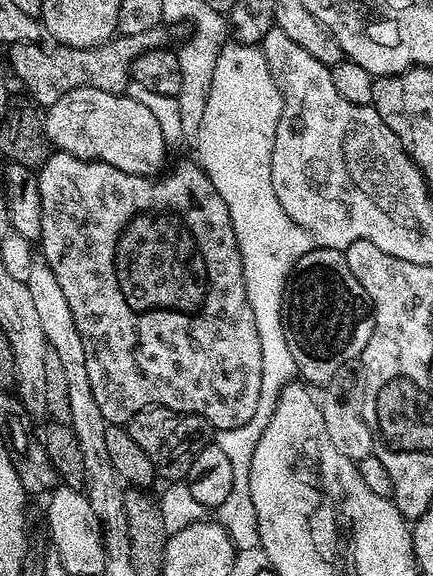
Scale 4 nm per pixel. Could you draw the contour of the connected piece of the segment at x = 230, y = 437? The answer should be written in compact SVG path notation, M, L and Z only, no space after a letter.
M235 40L225 41L214 64L214 80L210 80L210 96L206 96L202 128L198 128L198 136L194 139L194 158L200 163L206 176L210 176L210 184L218 188L218 196L226 200L226 208L234 224L234 236L238 240L242 276L246 280L246 300L250 300L250 312L254 312L254 328L258 328L258 348L262 348L262 392L258 396L258 412L254 412L254 416L250 416L246 424L229 430L217 430L214 434L214 444L222 448L222 452L226 452L234 468L234 488L230 488L230 496L226 496L226 500L218 508L218 521L232 537L232 543L237 550L260 545L258 516L254 516L254 500L250 500L250 460L266 424L270 424L274 416L280 393L298 374L294 355L290 353L290 344L286 344L284 292L288 288L288 278L292 275L294 264L302 260L306 252L314 249L312 237L298 224L294 224L294 220L290 220L286 212L282 212L282 204L278 204L278 196L274 196L274 184L270 180L274 136L278 132L278 120L281 116L282 96L278 92L278 84L274 84L270 76L270 64L266 64L263 49L259 45L247 46Z

